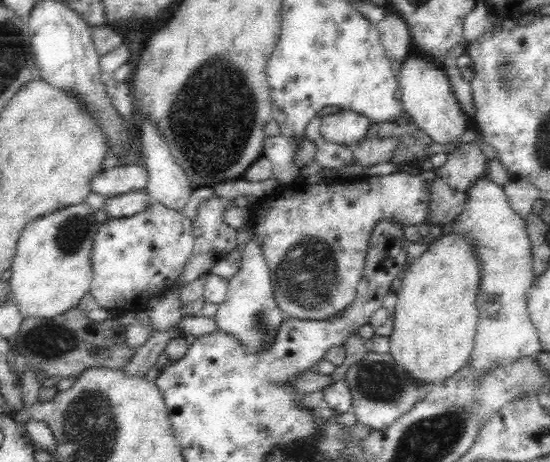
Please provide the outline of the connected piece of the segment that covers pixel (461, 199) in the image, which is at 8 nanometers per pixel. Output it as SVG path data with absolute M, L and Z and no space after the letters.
M438 175L430 183L428 225L444 225L459 215L464 208L466 193L447 185Z

